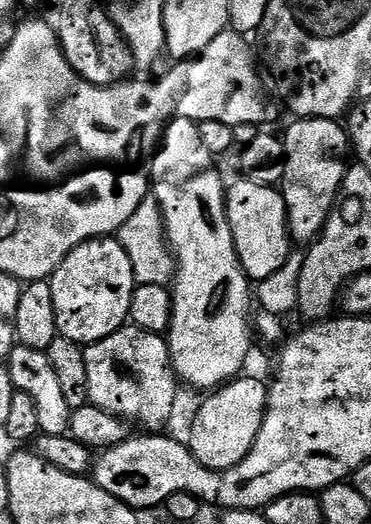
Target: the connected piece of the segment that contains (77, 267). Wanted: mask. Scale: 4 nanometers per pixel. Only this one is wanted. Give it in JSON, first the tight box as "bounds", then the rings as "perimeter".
{"bounds":[50,237,136,344],"perimeter":[[[119,237],[95,238],[84,242],[52,273],[50,279],[54,292],[54,310],[56,312],[56,328],[59,337],[74,340],[81,344],[97,342],[129,321],[128,313],[132,297],[136,291],[134,268],[130,268],[130,256],[126,256],[126,248],[122,248]]]}

